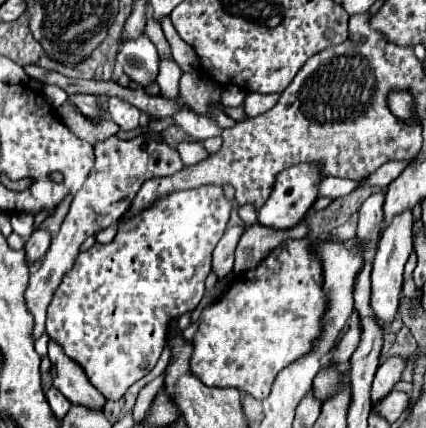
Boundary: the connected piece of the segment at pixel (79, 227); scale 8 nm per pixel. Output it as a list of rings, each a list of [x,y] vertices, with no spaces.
[[[138,135],[130,141],[122,141],[118,137],[110,137],[94,147],[96,151],[96,163],[82,185],[82,189],[74,195],[70,211],[60,227],[60,233],[52,239],[52,245],[42,259],[40,267],[32,271],[28,289],[24,293],[26,307],[34,317],[34,329],[32,339],[38,339],[44,333],[44,321],[46,321],[46,309],[50,305],[50,299],[54,297],[54,291],[58,289],[58,283],[62,283],[62,275],[70,271],[70,265],[74,265],[74,259],[80,255],[80,245],[86,241],[86,237],[96,235],[98,231],[114,225],[130,207],[132,199],[136,197],[138,189],[146,179],[152,177],[166,177],[180,171],[184,165],[180,161],[180,155],[176,149],[168,147],[166,143],[160,143],[148,135]]]

